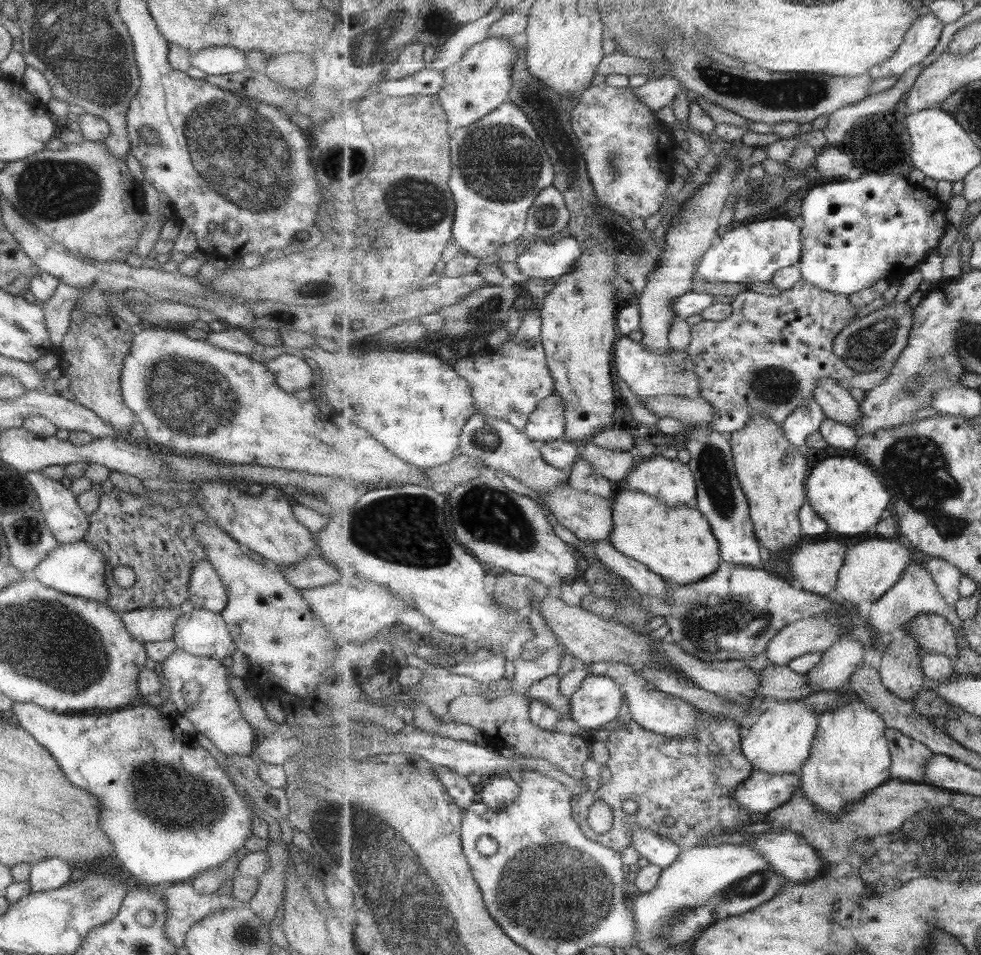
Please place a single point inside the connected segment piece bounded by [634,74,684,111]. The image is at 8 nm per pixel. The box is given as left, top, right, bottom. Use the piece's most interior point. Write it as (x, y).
(658, 93)

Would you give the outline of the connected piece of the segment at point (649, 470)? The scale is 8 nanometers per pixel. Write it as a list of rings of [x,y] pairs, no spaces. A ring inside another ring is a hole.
[[[654,454],[649,459],[643,460],[629,473],[626,478],[628,480],[627,488],[630,490],[640,490],[646,494],[652,494],[656,498],[660,498],[662,502],[680,508],[680,506],[694,506],[699,496],[699,488],[697,476],[694,474],[690,462],[682,462],[682,460],[665,458],[662,455]]]

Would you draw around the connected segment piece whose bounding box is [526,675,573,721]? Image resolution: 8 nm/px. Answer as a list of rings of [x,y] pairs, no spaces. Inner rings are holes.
[[[558,675],[550,676],[537,682],[530,688],[528,697],[531,700],[542,699],[542,702],[555,708],[561,713],[562,720],[569,720],[573,716],[571,698],[562,695],[561,689],[562,678]]]

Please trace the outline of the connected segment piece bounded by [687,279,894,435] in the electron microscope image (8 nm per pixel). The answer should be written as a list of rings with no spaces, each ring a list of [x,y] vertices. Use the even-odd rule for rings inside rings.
[[[803,279],[792,290],[786,290],[780,296],[744,292],[735,297],[732,305],[734,312],[729,319],[722,322],[703,320],[695,324],[692,328],[692,345],[687,350],[698,365],[696,369],[703,385],[702,395],[714,405],[713,426],[718,432],[729,435],[740,432],[752,422],[754,414],[768,416],[783,425],[798,408],[808,404],[823,379],[836,380],[850,391],[860,388],[868,392],[885,384],[891,376],[893,365],[861,374],[838,357],[835,350],[837,336],[856,322],[859,311],[851,296],[830,292]]]

